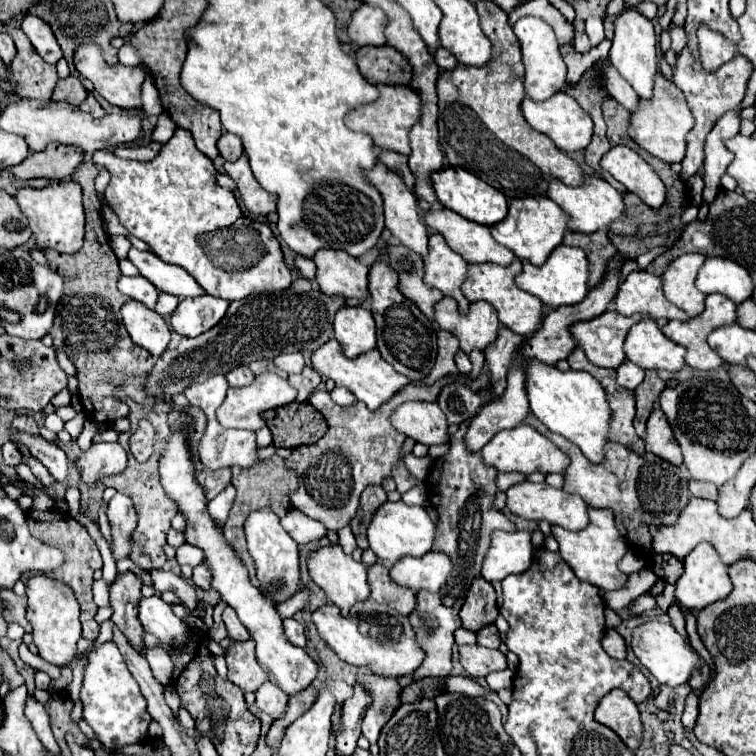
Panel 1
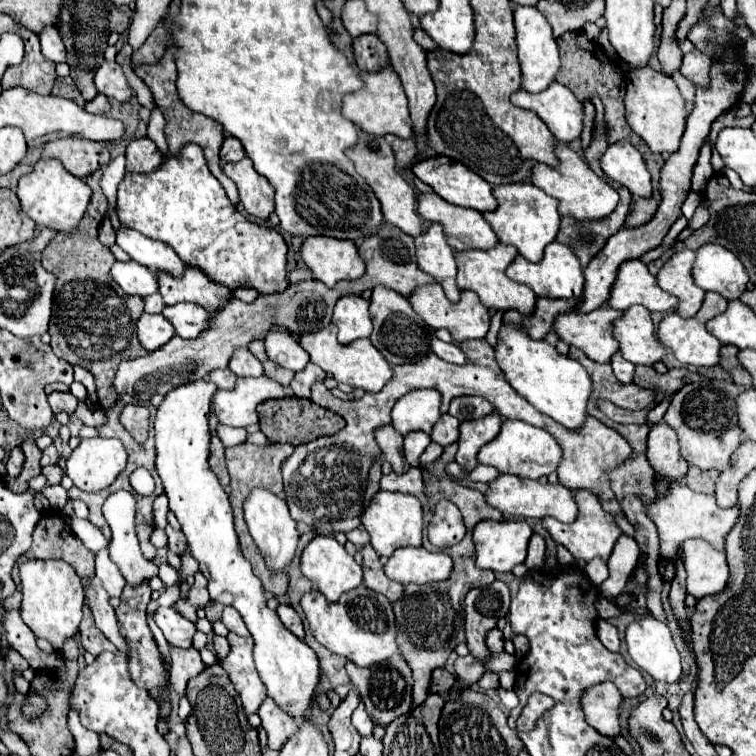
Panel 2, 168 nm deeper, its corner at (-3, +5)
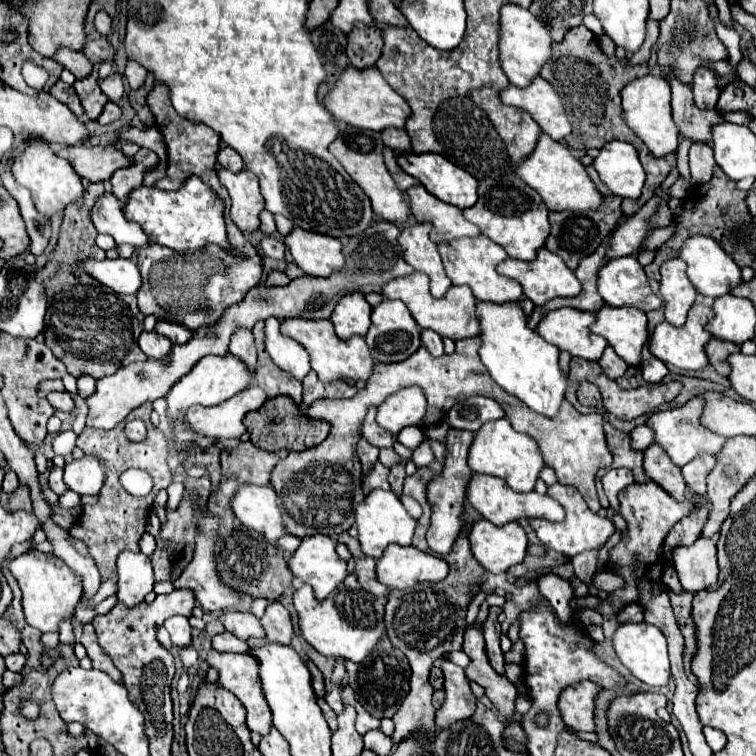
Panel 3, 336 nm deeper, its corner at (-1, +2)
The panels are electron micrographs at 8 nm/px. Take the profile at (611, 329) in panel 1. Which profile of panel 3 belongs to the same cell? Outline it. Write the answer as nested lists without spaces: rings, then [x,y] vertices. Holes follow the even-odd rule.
[[[559,308],[543,318],[537,326],[537,334],[559,350],[567,350],[571,356],[597,362],[609,344],[605,338],[591,332],[591,324],[595,320],[597,318],[593,312]]]

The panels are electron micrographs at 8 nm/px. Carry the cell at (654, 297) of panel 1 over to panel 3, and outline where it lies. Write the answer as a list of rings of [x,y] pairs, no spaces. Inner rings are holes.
[[[635,256],[615,258],[599,270],[597,290],[609,306],[633,306],[643,312],[659,310],[661,298],[653,294],[643,266]]]

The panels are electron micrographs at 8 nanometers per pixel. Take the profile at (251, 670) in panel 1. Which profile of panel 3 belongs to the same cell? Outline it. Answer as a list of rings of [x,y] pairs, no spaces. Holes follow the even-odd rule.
[[[215,652],[207,654],[209,666],[219,670],[219,682],[233,692],[247,710],[247,726],[253,732],[267,734],[271,728],[271,710],[263,698],[257,676],[257,660],[251,654]]]

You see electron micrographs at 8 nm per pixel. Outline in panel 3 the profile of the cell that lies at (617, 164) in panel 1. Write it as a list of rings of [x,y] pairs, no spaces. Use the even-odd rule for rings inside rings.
[[[607,142],[593,160],[593,166],[613,194],[621,198],[641,196],[645,172],[637,158],[637,150],[629,142]]]

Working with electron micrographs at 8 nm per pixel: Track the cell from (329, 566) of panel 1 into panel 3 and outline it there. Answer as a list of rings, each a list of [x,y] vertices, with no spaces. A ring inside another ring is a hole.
[[[305,536],[289,562],[289,570],[303,584],[315,590],[317,600],[325,600],[347,578],[347,562],[337,556],[329,536]]]

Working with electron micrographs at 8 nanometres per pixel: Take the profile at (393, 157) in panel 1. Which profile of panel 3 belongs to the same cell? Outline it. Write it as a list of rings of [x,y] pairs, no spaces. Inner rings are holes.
[[[385,128],[385,130],[381,132],[381,138],[383,138],[383,144],[385,144],[387,148],[391,148],[395,154],[405,154],[405,152],[411,152],[409,138],[407,138],[407,132],[405,132],[405,130]]]

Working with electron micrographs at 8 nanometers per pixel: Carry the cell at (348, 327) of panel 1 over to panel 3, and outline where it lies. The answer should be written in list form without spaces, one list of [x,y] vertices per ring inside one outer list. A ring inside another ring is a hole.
[[[351,292],[343,296],[333,314],[331,322],[335,326],[335,334],[341,340],[349,340],[351,336],[365,336],[371,326],[371,306],[367,304],[365,296],[361,292]]]

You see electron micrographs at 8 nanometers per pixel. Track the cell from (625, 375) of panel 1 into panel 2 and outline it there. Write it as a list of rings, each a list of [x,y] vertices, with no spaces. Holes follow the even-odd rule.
[[[617,351],[613,357],[611,357],[611,367],[613,367],[613,373],[615,377],[621,381],[621,383],[631,383],[633,381],[633,371],[635,371],[635,365],[625,361],[621,351]]]

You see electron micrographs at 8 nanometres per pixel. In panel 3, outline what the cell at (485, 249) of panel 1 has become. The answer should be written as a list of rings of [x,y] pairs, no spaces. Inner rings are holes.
[[[413,186],[407,190],[411,214],[417,222],[431,222],[431,240],[437,244],[451,242],[455,238],[475,238],[481,234],[477,226],[465,220],[463,212],[457,206],[441,202],[433,194],[429,194],[423,186]]]

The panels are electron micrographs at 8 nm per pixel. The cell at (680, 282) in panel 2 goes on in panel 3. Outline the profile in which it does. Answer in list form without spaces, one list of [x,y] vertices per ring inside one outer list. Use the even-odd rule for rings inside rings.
[[[681,258],[667,260],[661,266],[661,296],[665,300],[665,320],[673,326],[683,326],[687,312],[695,302],[697,290],[685,274],[685,262]]]

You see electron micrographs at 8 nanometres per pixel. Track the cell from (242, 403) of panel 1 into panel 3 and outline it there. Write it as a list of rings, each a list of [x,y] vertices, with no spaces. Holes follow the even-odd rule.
[[[257,384],[241,390],[233,398],[217,406],[191,406],[187,412],[189,426],[205,436],[215,438],[241,438],[245,434],[243,418],[251,410],[259,410],[269,396]]]

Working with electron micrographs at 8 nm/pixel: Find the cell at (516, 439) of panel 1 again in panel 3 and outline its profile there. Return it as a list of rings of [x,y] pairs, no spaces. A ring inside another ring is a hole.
[[[501,418],[479,428],[469,450],[469,466],[473,472],[503,478],[515,492],[531,492],[545,462],[537,442],[529,434],[517,432],[507,418]]]

